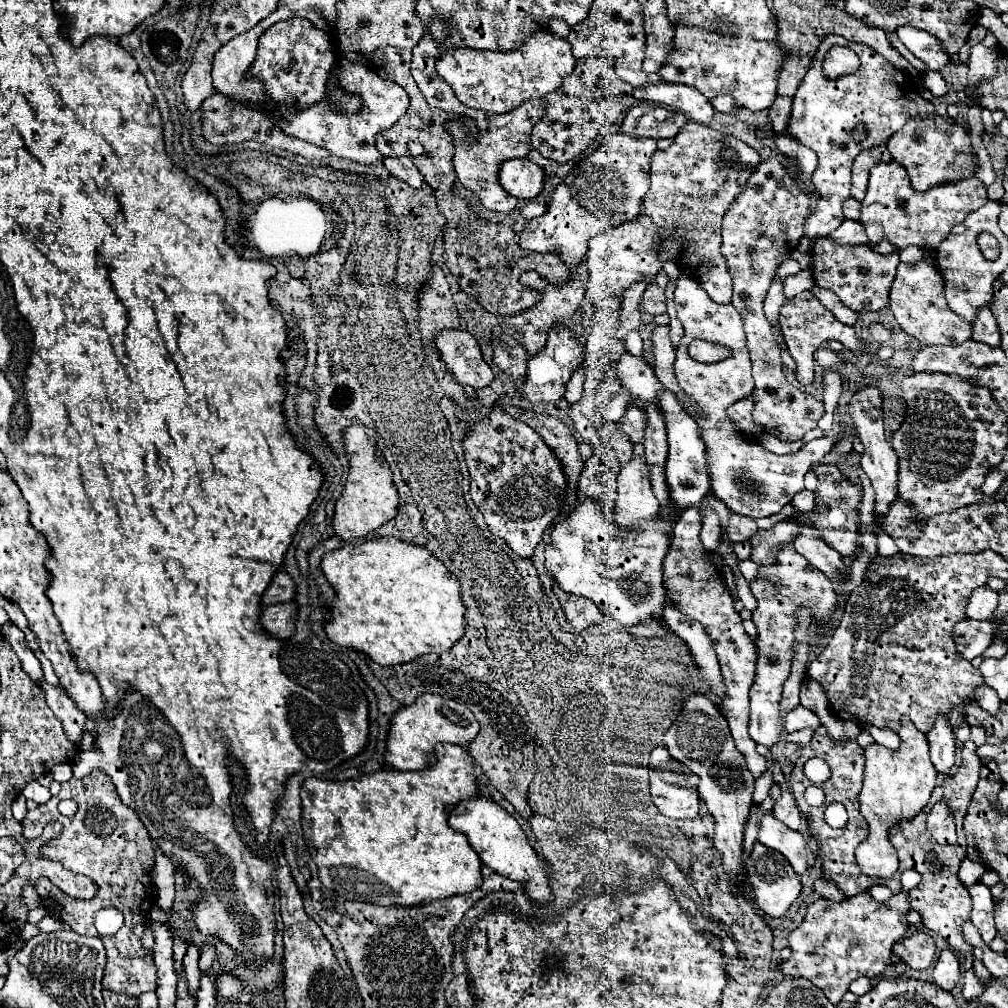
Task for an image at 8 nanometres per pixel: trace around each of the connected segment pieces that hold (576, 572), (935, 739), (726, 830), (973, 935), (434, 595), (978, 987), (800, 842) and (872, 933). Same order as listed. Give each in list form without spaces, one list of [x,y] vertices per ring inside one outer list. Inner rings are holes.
[[[577,497],[569,517],[553,529],[551,545],[545,549],[545,567],[563,591],[591,599],[603,615],[609,615],[621,625],[629,627],[643,621],[645,617],[659,617],[659,611],[663,611],[663,599],[667,599],[663,589],[663,559],[669,551],[671,531],[673,529],[663,519],[663,515],[657,515],[655,523],[643,523],[635,527],[633,533],[621,531],[615,523],[615,515],[609,513],[609,509],[597,505],[591,499]]]
[[[939,713],[935,717],[933,729],[927,733],[929,747],[931,747],[931,761],[939,773],[949,773],[955,765],[955,735],[951,725],[947,723],[947,715]]]
[[[689,693],[689,697],[681,703],[681,711],[665,733],[665,747],[671,757],[687,765],[687,769],[701,777],[699,797],[707,803],[709,813],[715,817],[715,847],[723,855],[725,871],[733,877],[735,883],[741,883],[745,875],[741,875],[741,851],[743,851],[743,827],[753,803],[753,787],[755,779],[747,769],[745,757],[739,753],[731,739],[731,731],[727,727],[727,719],[715,707],[711,699],[701,693]]]
[[[967,921],[965,925],[963,925],[963,935],[965,935],[965,939],[973,945],[973,947],[985,947],[985,943],[983,943],[983,939],[981,939],[981,935],[979,935],[979,931]]]
[[[393,537],[367,539],[359,545],[329,551],[321,561],[321,571],[335,591],[331,615],[323,623],[327,637],[337,645],[363,651],[379,665],[397,665],[425,653],[443,653],[465,631],[465,607],[459,597],[459,581],[423,547]]]
[[[967,971],[967,973],[963,975],[963,999],[965,999],[965,1001],[979,997],[979,995],[983,993],[983,989],[985,989],[985,987],[983,987],[979,981],[975,981],[973,971]]]
[[[767,811],[759,819],[759,829],[757,829],[757,841],[763,843],[765,847],[771,847],[779,853],[783,853],[791,867],[795,869],[797,875],[805,873],[807,865],[807,839],[799,831],[789,829],[785,823],[781,823],[773,811]]]
[[[857,895],[855,899],[843,899],[843,901],[829,901],[829,899],[817,899],[807,907],[807,915],[803,923],[791,931],[789,935],[789,947],[793,949],[793,955],[781,963],[781,971],[785,977],[805,977],[813,981],[819,989],[823,989],[825,997],[837,1005],[841,997],[849,991],[849,985],[857,977],[879,977],[887,965],[891,963],[891,949],[895,943],[899,943],[907,935],[907,921],[905,913],[911,907],[907,907],[905,895],[893,895],[889,901],[879,903],[871,895]]]

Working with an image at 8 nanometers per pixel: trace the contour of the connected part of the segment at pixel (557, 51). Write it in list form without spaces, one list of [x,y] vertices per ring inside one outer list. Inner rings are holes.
[[[549,31],[531,33],[513,51],[479,51],[479,49],[445,49],[435,61],[437,73],[451,85],[455,95],[473,109],[493,113],[507,113],[525,101],[541,99],[555,91],[563,77],[575,67],[571,45]]]

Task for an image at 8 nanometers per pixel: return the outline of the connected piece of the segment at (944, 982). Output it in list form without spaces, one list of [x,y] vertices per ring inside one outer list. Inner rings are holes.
[[[941,951],[935,967],[933,967],[933,983],[943,991],[953,991],[959,981],[959,961],[953,951]]]

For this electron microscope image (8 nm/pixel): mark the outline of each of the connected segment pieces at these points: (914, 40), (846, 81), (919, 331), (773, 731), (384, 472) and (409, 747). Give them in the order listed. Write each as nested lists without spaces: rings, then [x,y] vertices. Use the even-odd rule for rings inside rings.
[[[903,25],[897,29],[897,37],[915,57],[925,61],[929,65],[929,69],[939,71],[945,65],[949,65],[949,61],[951,61],[949,53],[943,51],[943,43],[927,31],[923,33],[911,25]]]
[[[839,35],[823,37],[823,43],[819,45],[811,61],[811,67],[795,93],[791,121],[787,127],[789,135],[803,141],[819,157],[819,165],[813,173],[813,185],[819,193],[819,201],[815,209],[809,211],[809,217],[805,219],[805,237],[815,239],[815,237],[829,235],[843,223],[845,217],[841,211],[841,203],[843,199],[851,197],[849,195],[851,165],[855,157],[865,149],[887,143],[895,131],[899,131],[911,117],[917,117],[917,115],[923,119],[935,115],[935,105],[919,95],[917,85],[905,71],[887,63],[883,55],[879,55],[877,51],[873,51],[871,47],[863,43],[847,41],[845,37],[839,37]],[[833,45],[851,47],[859,55],[861,67],[851,75],[829,81],[821,73],[821,63],[825,53]],[[857,121],[863,121],[869,129],[869,137],[863,143],[853,143],[849,137],[849,129],[853,129]]]
[[[919,261],[917,265],[899,263],[889,299],[899,327],[923,345],[959,345],[971,339],[971,325],[949,311],[943,295],[943,279],[927,261]]]
[[[793,545],[783,547],[779,553],[779,563],[775,567],[759,567],[757,579],[751,583],[751,593],[757,599],[757,607],[753,611],[753,623],[759,629],[757,637],[757,671],[755,681],[749,691],[751,699],[751,715],[749,715],[749,735],[755,743],[771,747],[781,739],[781,731],[777,731],[781,717],[777,703],[781,699],[783,683],[791,673],[791,661],[795,655],[795,629],[797,629],[797,611],[809,609],[811,611],[811,625],[809,637],[811,645],[819,647],[825,641],[829,623],[837,611],[841,595],[833,589],[833,583],[823,575],[823,571],[811,567],[807,559],[803,559]]]
[[[351,425],[343,431],[343,449],[349,461],[349,479],[335,503],[335,515],[331,527],[335,537],[343,541],[353,541],[369,535],[373,529],[381,527],[395,517],[399,495],[393,485],[393,473],[387,463],[381,459],[375,443],[375,431],[365,425]]]
[[[425,693],[417,697],[413,705],[401,707],[391,715],[387,741],[385,741],[385,763],[401,771],[425,769],[429,763],[431,765],[435,763],[433,757],[435,743],[455,743],[465,747],[471,743],[477,731],[479,731],[479,723],[465,703],[459,703],[455,699],[443,699],[441,695]]]

